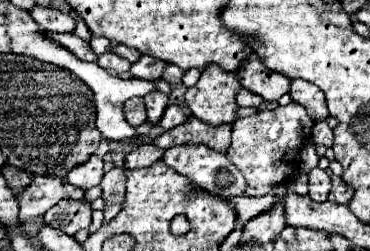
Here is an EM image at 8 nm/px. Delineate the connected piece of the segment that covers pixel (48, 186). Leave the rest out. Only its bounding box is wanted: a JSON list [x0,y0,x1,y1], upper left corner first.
[16,174,84,222]

